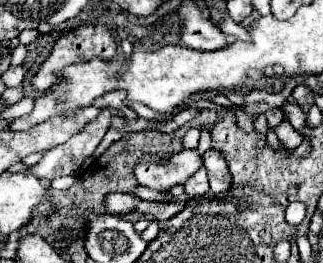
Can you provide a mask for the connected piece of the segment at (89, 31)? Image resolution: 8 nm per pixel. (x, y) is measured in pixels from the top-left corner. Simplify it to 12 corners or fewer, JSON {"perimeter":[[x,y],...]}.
{"perimeter":[[86,25],[58,39],[32,77],[40,93],[60,81],[64,67],[116,57],[106,25]]}

